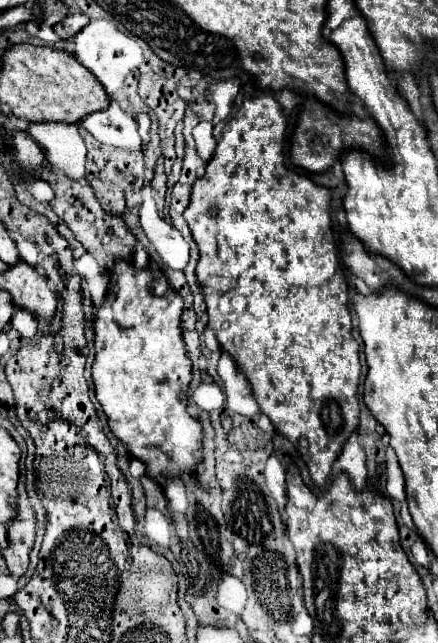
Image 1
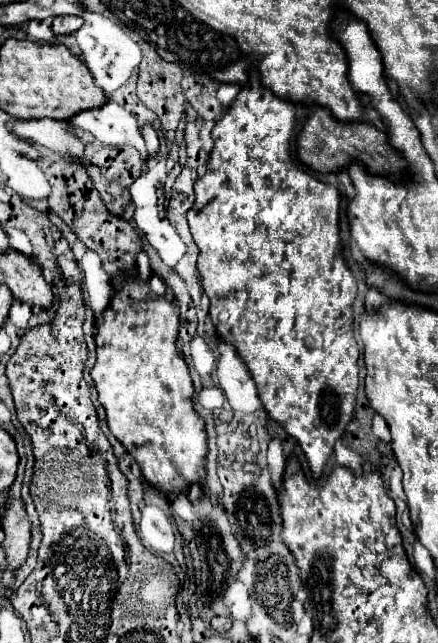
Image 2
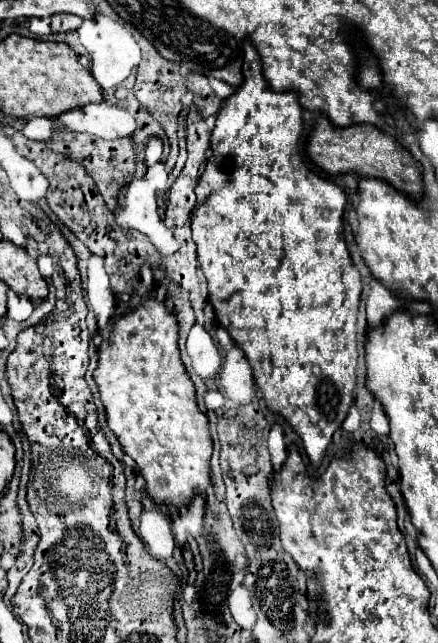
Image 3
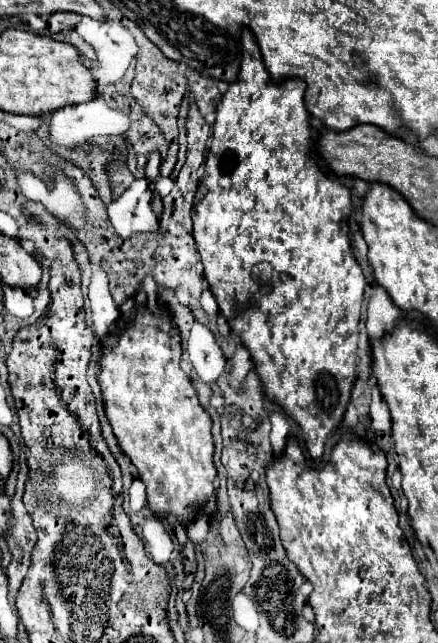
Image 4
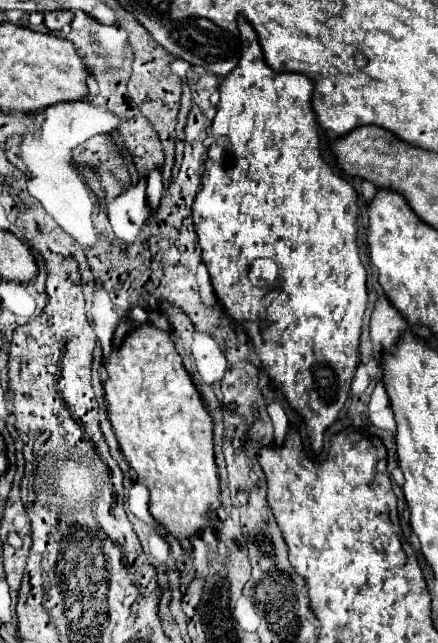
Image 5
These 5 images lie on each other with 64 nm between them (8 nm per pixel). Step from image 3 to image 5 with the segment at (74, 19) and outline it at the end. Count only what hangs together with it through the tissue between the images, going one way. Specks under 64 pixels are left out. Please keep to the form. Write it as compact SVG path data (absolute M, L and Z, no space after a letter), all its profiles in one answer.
M58 10L58 12L46 12L44 14L44 24L48 26L48 30L56 32L62 30L66 24L70 24L74 18L72 10Z

